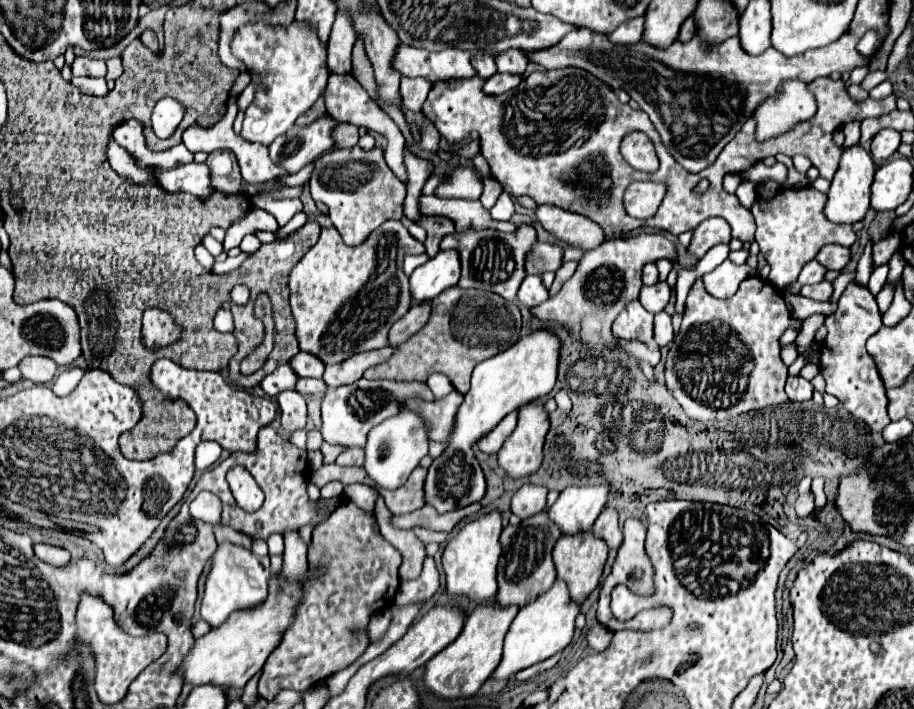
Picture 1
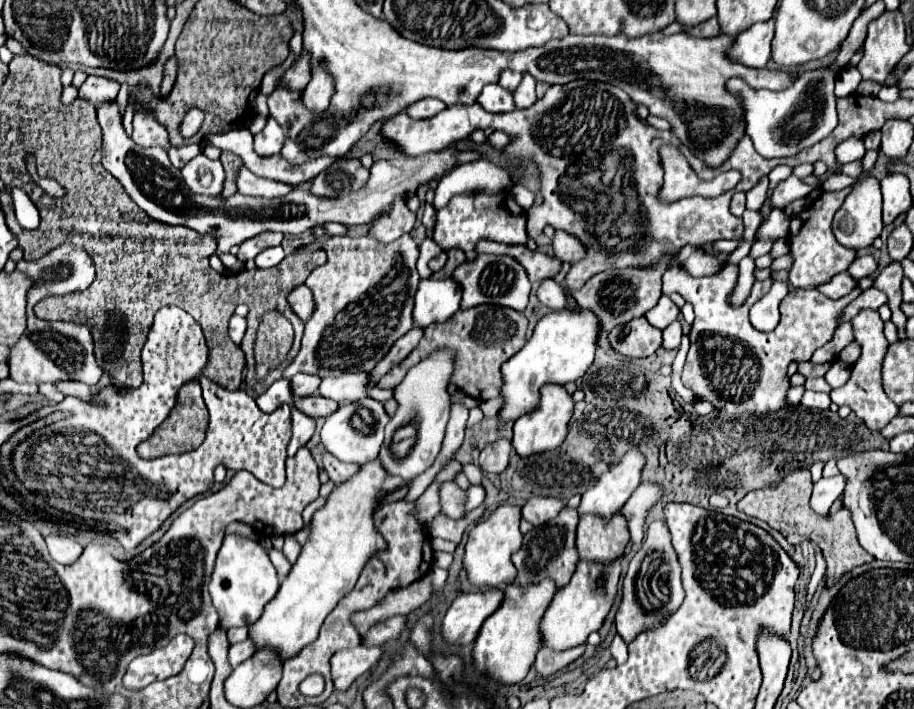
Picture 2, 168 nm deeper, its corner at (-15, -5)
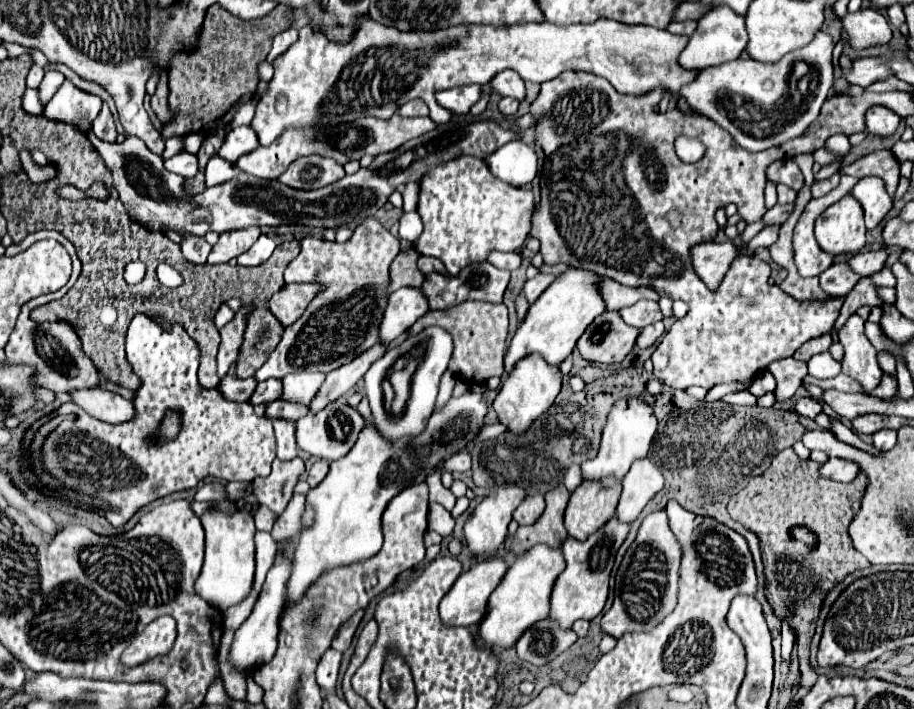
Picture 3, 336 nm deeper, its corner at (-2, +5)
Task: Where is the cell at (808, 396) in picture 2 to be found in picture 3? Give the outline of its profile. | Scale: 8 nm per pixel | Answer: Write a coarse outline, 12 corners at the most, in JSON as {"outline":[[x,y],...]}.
{"outline":[[808,399],[796,401],[796,413],[808,419],[820,415],[822,405]]}

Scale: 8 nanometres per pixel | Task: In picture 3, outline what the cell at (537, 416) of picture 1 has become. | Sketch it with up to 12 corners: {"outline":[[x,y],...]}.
{"outline":[[532,353],[514,365],[492,407],[522,433],[552,407],[560,369]]}

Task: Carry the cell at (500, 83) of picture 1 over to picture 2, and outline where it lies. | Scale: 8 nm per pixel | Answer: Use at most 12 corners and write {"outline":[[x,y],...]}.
{"outline":[[499,83],[487,85],[477,103],[489,113],[515,109],[511,91]]}

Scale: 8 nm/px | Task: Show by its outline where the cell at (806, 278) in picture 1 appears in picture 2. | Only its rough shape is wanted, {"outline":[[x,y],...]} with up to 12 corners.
{"outline":[[849,273],[835,275],[817,291],[831,299],[847,295],[855,285]]}

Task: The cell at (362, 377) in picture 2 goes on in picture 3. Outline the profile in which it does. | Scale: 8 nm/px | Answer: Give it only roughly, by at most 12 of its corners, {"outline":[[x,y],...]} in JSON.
{"outline":[[292,373],[282,379],[282,399],[308,405],[322,373]]}

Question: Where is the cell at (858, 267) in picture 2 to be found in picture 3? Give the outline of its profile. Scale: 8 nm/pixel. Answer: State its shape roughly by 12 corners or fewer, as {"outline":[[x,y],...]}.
{"outline":[[864,249],[848,265],[860,277],[882,271],[890,249]]}

